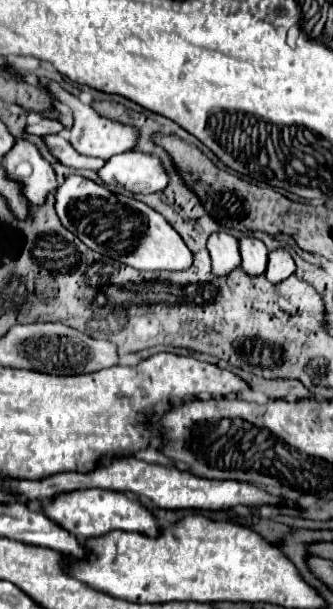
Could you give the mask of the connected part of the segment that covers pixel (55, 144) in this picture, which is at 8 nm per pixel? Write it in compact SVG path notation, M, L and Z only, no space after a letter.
M48 134L48 136L42 136L44 144L48 146L48 150L52 152L52 156L64 164L64 166L70 166L70 168L88 168L88 170L98 170L104 160L102 158L90 158L90 156L82 156L78 154L70 142L66 140L64 134Z

